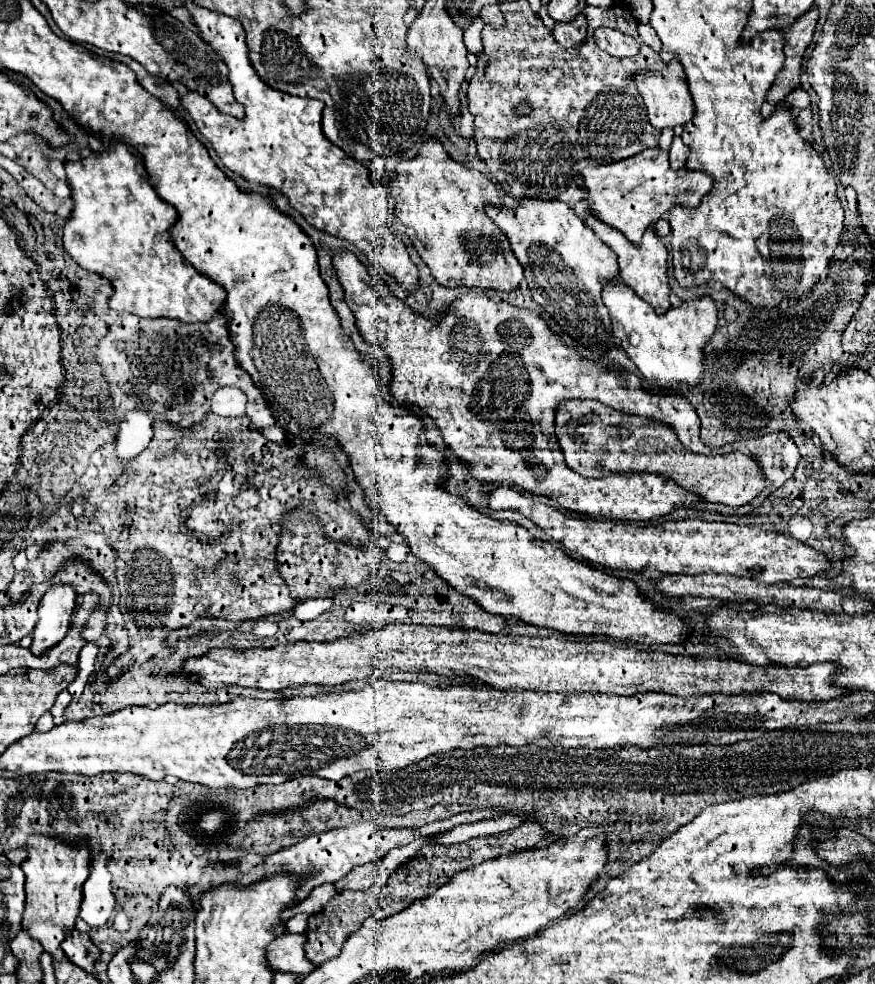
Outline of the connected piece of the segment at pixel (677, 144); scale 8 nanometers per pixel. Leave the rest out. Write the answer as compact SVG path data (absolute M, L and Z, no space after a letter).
M675 135L673 143L671 143L671 149L669 149L669 161L671 161L671 167L683 167L685 161L687 161L687 155L689 155L689 149L685 147L683 139L679 135Z

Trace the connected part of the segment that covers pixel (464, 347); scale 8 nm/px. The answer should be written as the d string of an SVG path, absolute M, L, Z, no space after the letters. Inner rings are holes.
M341 251L337 257L333 257L333 267L335 267L335 271L337 271L337 277L341 279L343 289L345 289L347 305L349 305L351 311L355 313L355 319L357 319L357 327L359 327L359 331L365 335L365 339L367 339L369 343L383 347L385 353L387 353L389 359L391 359L391 367L393 367L391 393L393 393L393 397L395 397L399 403L413 403L413 405L419 405L419 407L421 407L421 409L423 409L423 411L425 411L425 413L435 421L435 425L439 427L445 445L447 445L447 447L457 455L457 459L461 459L461 461L469 467L469 473L471 473L477 481L483 481L483 483L505 483L505 481L509 481L509 483L515 483L515 485L523 487L523 489L529 491L529 493L547 493L547 495L553 497L553 499L573 499L573 511L587 513L587 515L605 515L605 517L611 517L611 519L623 519L623 521L649 521L649 519L657 519L657 517L661 517L661 515L667 515L669 511L673 511L673 509L679 507L679 505L695 505L698 510L702 511L713 511L714 513L721 513L723 515L736 514L738 516L744 516L754 513L755 510L762 505L765 498L773 492L773 489L781 487L781 485L783 485L783 483L793 475L793 471L795 471L795 467L797 467L797 463L799 463L799 459L801 459L801 453L799 453L799 449L797 449L797 445L795 445L795 441L793 441L793 437L791 437L789 433L774 432L769 433L764 437L748 441L747 446L751 453L756 454L751 455L751 457L753 457L755 463L761 467L761 471L763 471L763 475L765 475L765 483L769 483L769 487L765 487L755 498L754 501L756 501L756 507L752 507L752 504L736 508L722 504L708 503L701 497L690 493L689 491L685 491L681 485L673 483L673 479L665 479L663 475L647 475L647 473L641 475L641 473L637 473L637 475L607 475L605 479L585 479L585 477L579 477L573 469L567 467L567 463L565 463L565 459L563 459L563 455L561 455L561 447L559 447L559 443L557 443L555 431L553 431L553 425L555 425L555 409L557 409L557 405L559 405L561 401L565 401L565 399L597 399L597 401L601 401L601 403L605 403L605 405L617 409L618 411L623 411L624 413L632 415L641 415L651 419L651 421L667 423L667 425L671 425L671 427L677 431L679 441L681 441L683 447L689 449L689 451L693 451L693 447L701 447L701 445L703 445L701 439L699 439L701 422L694 407L687 399L685 399L685 397L683 397L683 395L665 395L665 393L649 391L649 389L645 389L645 387L641 385L641 381L639 381L637 375L633 375L633 373L629 373L629 371L621 371L621 369L615 371L615 369L611 369L611 367L605 369L605 367L599 367L595 361L577 355L577 351L575 351L573 347L566 346L563 339L561 339L559 335L555 335L555 333L549 329L549 325L539 317L537 311L521 311L519 307L513 307L513 305L509 305L507 301L499 301L499 303L495 303L495 301L491 301L489 297L485 297L483 293L463 293L463 295L461 295L459 299L455 299L451 305L455 307L455 313L457 313L457 317L455 317L455 327L465 327L467 331L463 329L464 332L455 332L455 327L439 327L441 315L437 315L437 317L425 317L425 315L413 311L413 309L411 309L409 305L405 305L401 299L397 299L397 297L389 291L389 287L387 287L383 281L377 283L377 279L367 271L367 267L365 267L365 265L363 265L363 263L361 263L361 261L351 253L351 251Z

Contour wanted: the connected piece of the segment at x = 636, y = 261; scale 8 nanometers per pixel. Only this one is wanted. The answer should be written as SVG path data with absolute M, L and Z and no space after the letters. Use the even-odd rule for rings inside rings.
M589 209L583 213L585 223L595 231L595 235L607 243L619 259L619 279L625 281L641 299L645 299L647 303L651 303L655 307L657 313L663 313L669 309L669 283L667 283L667 249L661 243L657 231L653 227L649 227L649 231L645 231L643 235L643 243L641 247L637 247L635 243L629 243L629 239L625 239L625 235L621 235L621 231L617 231L615 227L609 227L607 223L601 223L601 219L597 219Z

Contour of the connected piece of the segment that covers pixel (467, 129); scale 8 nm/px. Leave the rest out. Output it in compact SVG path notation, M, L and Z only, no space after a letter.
M463 91L459 93L459 101L461 101L461 115L457 119L455 129L459 135L463 135L467 141L471 141L473 139L473 115L467 111L467 97Z

